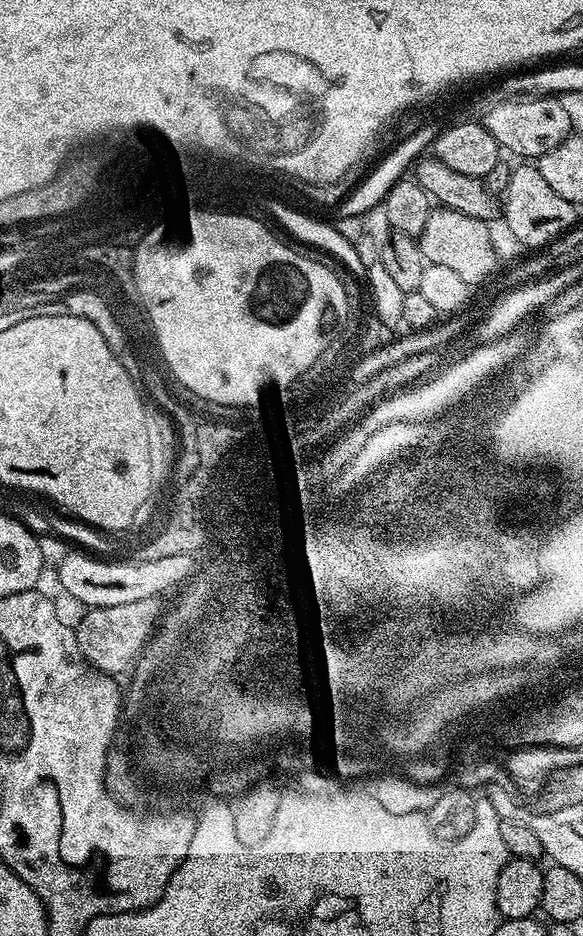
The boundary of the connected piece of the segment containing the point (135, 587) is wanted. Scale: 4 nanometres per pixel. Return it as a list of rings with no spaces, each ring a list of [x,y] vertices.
[[[70,552],[61,560],[60,566],[57,565],[56,571],[65,590],[87,607],[89,602],[118,606],[156,598],[156,589],[173,584],[181,577],[184,568],[185,562],[181,559],[162,560],[138,568],[110,568],[107,559],[94,560],[84,552]]]

